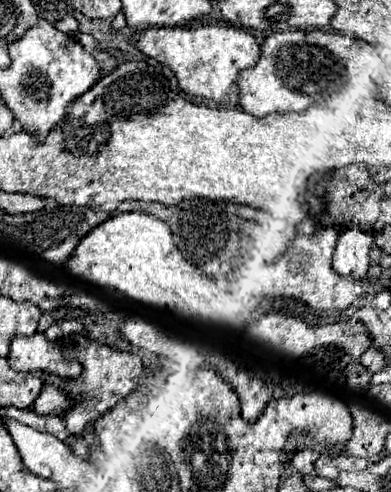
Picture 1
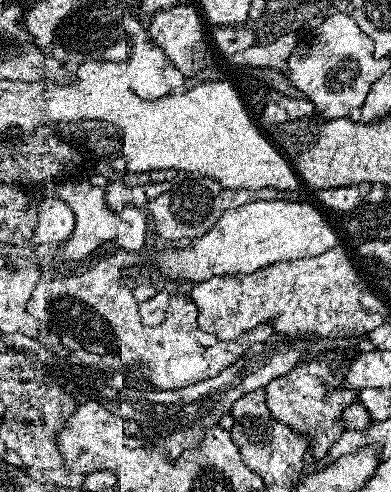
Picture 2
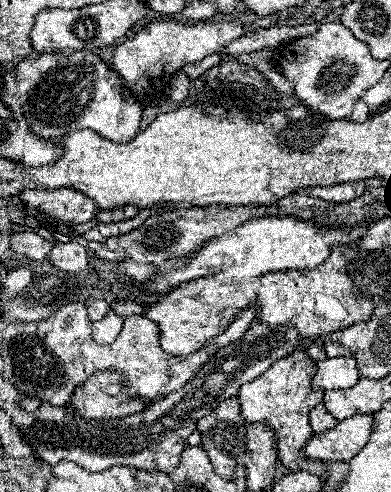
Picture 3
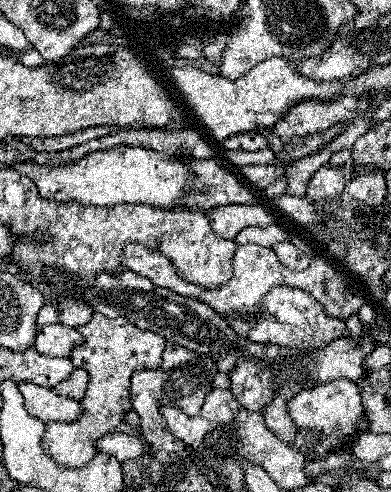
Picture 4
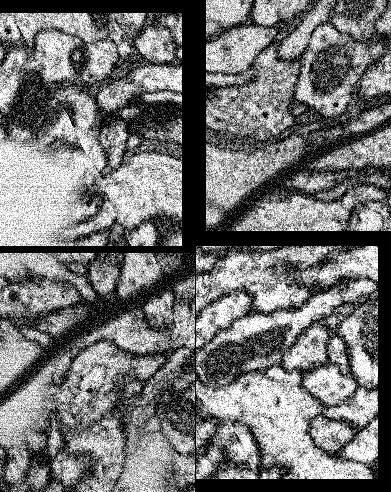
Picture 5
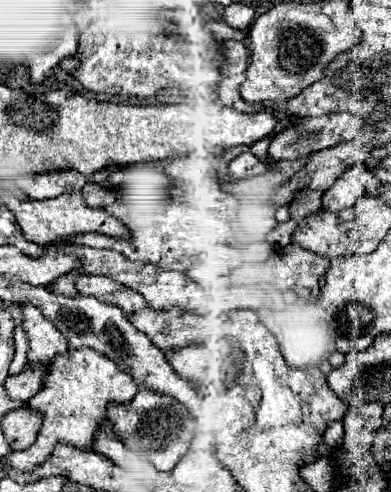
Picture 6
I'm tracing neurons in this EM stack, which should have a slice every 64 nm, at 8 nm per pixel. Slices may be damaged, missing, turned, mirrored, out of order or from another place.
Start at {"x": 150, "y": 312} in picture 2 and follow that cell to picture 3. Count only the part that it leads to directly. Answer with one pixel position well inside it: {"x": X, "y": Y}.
{"x": 105, "y": 332}

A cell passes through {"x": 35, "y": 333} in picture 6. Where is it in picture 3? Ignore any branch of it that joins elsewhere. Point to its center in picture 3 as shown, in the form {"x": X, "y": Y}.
{"x": 316, "y": 353}

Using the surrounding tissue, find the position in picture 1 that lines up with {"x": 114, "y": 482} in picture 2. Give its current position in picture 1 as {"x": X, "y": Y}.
{"x": 295, "y": 472}

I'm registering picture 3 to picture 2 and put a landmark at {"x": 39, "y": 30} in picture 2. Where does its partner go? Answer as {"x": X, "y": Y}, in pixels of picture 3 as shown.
{"x": 8, "y": 103}

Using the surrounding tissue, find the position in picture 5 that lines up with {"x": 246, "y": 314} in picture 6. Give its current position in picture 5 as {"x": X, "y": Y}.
{"x": 106, "y": 339}

